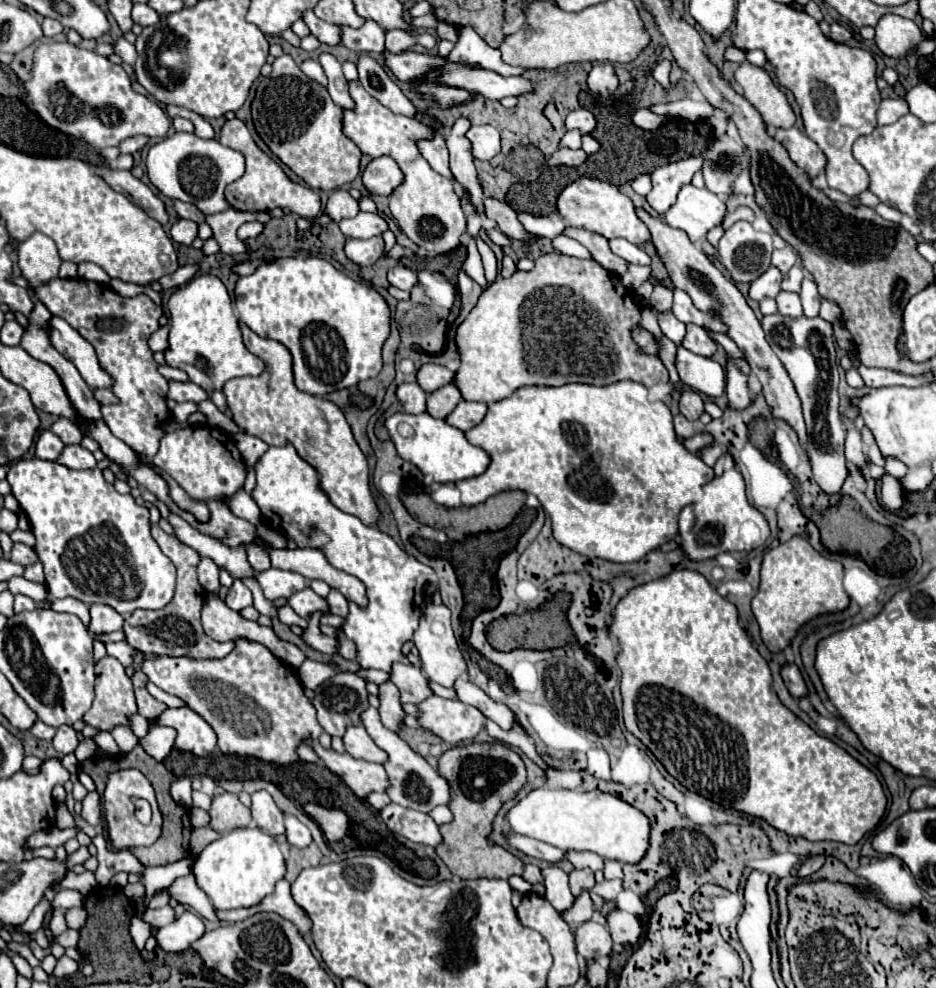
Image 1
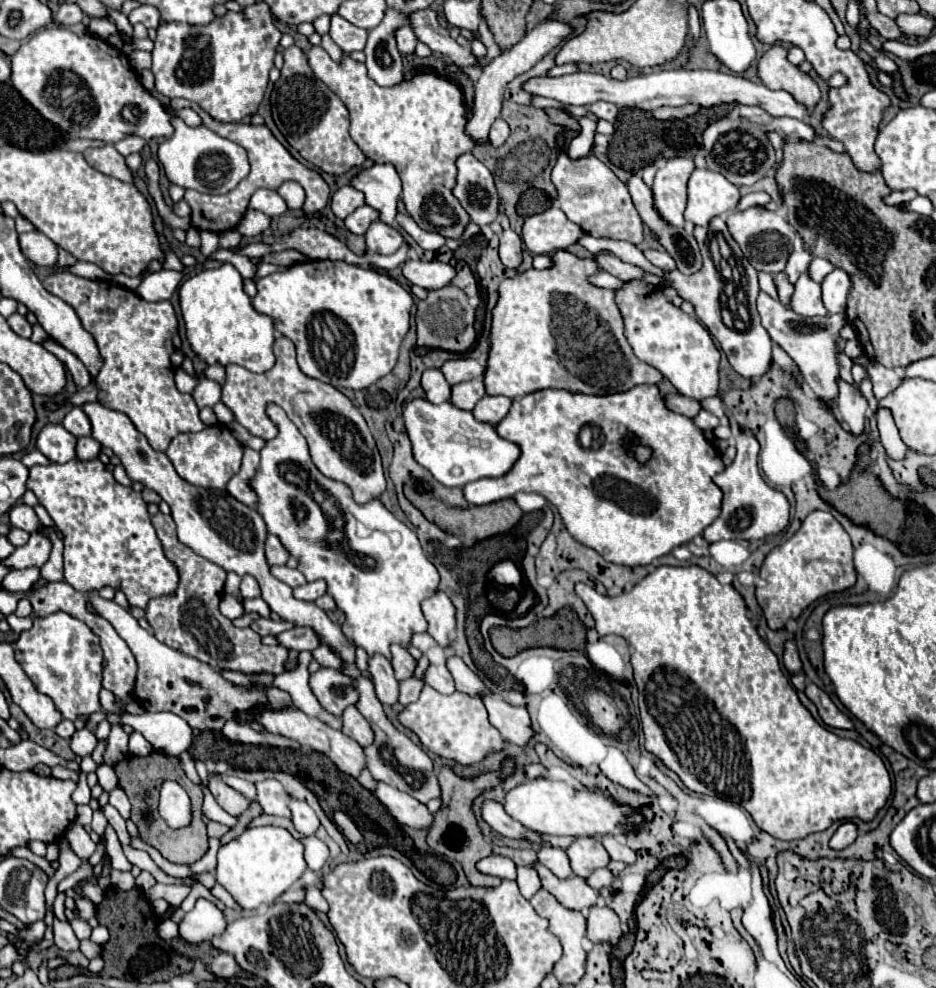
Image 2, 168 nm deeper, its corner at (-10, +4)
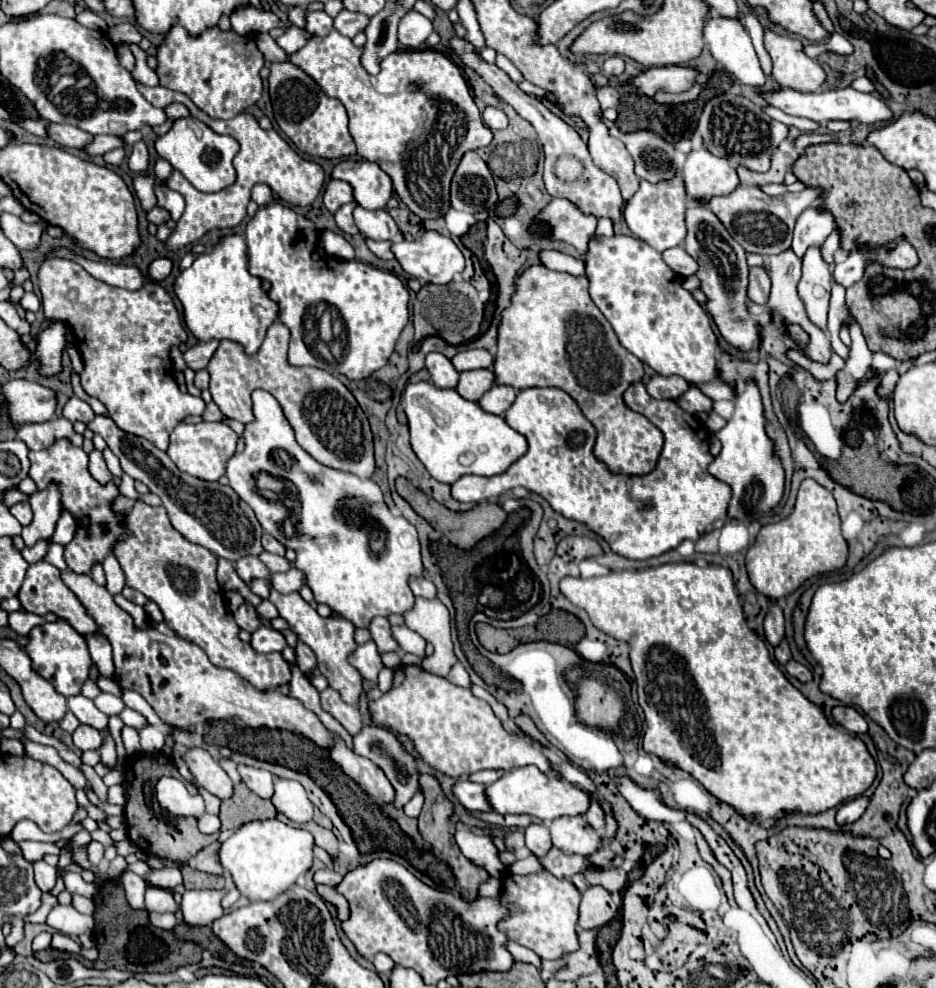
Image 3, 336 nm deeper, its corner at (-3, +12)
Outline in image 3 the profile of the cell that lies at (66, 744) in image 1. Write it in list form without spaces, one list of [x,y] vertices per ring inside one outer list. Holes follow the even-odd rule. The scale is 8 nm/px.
[[[78,726],[74,736],[74,746],[80,750],[98,750],[102,746],[102,734],[92,726]]]

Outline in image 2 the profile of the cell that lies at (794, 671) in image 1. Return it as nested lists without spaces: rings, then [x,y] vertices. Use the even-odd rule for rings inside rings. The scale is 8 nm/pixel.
[[[791,640],[785,644],[783,664],[785,664],[785,668],[787,668],[789,674],[799,674],[803,670],[803,664],[801,664],[801,658],[799,658],[799,650],[797,650],[795,642],[791,642]]]

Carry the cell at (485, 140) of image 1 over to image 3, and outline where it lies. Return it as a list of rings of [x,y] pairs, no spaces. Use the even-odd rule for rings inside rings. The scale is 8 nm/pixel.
[[[488,106],[488,108],[484,110],[482,118],[484,118],[484,124],[486,124],[488,128],[492,128],[492,130],[500,130],[500,128],[506,128],[506,126],[508,126],[506,114],[504,114],[500,108],[496,108],[496,106]]]

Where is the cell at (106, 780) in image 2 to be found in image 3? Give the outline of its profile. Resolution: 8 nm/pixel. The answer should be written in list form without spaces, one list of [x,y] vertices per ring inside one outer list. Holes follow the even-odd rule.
[[[104,728],[102,734],[104,734],[104,738],[106,738],[106,742],[104,742],[102,748],[100,748],[102,762],[108,764],[108,766],[112,766],[112,764],[116,762],[116,756],[118,756],[118,754],[116,754],[116,746],[114,746],[114,738],[110,736],[110,730],[108,730],[108,728]]]

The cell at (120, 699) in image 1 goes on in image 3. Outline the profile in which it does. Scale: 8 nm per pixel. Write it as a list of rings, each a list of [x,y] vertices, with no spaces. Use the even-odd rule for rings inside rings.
[[[40,560],[36,564],[30,564],[28,572],[26,572],[26,580],[22,584],[22,590],[18,594],[22,606],[32,612],[32,614],[40,614],[46,616],[48,612],[58,614],[60,618],[64,618],[72,628],[76,628],[76,632],[80,634],[92,634],[98,632],[96,622],[88,616],[86,608],[80,604],[80,600],[76,600],[76,596],[72,596],[72,592],[68,592],[68,586],[62,582],[60,578],[60,570],[52,564],[48,564],[46,560]]]

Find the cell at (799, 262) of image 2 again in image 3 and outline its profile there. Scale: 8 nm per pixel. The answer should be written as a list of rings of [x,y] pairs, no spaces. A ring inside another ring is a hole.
[[[818,206],[804,210],[796,222],[792,250],[798,256],[804,256],[804,252],[810,246],[824,244],[824,240],[830,236],[834,228],[836,228],[836,220],[828,210],[818,208]]]

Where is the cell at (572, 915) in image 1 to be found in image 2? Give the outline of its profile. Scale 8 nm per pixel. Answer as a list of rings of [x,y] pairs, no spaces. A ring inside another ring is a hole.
[[[535,864],[535,870],[541,876],[543,888],[553,894],[565,908],[587,912],[591,906],[597,904],[597,890],[593,890],[583,878],[571,876],[567,880],[559,880],[551,870],[547,870],[543,864]]]

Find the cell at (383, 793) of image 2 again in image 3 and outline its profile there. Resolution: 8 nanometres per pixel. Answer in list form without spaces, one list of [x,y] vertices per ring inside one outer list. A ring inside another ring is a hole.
[[[334,734],[334,744],[328,748],[330,758],[348,774],[364,792],[368,792],[378,802],[390,802],[394,798],[394,788],[380,766],[376,766],[372,760],[358,756],[352,752],[344,740]]]

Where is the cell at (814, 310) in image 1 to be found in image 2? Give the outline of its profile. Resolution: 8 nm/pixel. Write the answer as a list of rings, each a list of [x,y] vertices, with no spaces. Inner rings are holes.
[[[835,268],[833,272],[829,272],[825,276],[825,280],[821,282],[821,292],[823,292],[823,304],[827,308],[827,312],[837,314],[845,310],[845,298],[849,292],[849,276],[845,270]]]

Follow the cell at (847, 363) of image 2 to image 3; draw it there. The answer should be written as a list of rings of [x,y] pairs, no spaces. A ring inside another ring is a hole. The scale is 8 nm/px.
[[[812,246],[806,250],[802,264],[802,278],[798,282],[798,294],[806,306],[810,320],[822,330],[826,330],[826,318],[828,318],[832,268],[834,264],[828,264],[822,258],[820,246]]]

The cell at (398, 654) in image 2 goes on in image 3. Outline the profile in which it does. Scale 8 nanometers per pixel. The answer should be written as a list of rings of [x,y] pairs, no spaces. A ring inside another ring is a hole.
[[[378,616],[378,618],[372,618],[372,624],[370,624],[370,634],[372,634],[372,640],[376,642],[378,646],[378,652],[384,654],[384,652],[390,652],[390,650],[400,650],[398,642],[392,638],[390,634],[390,624],[384,616]]]

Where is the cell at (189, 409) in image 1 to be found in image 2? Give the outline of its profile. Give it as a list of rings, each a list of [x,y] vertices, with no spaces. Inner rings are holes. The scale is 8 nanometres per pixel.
[[[203,378],[203,380],[197,384],[197,388],[193,390],[191,396],[193,396],[193,400],[195,400],[195,404],[197,404],[199,408],[215,406],[215,404],[221,400],[221,386],[217,388],[217,386],[213,384],[213,380]]]

